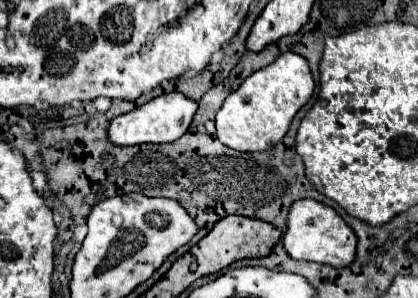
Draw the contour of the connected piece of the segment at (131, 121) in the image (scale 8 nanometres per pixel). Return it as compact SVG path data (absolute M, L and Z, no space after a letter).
M181 92L161 94L161 96L153 98L153 100L149 100L147 104L131 110L127 114L117 116L111 122L107 134L109 134L109 140L115 146L137 146L137 144L143 144L143 142L151 142L151 144L175 142L177 138L181 138L187 132L195 110L197 110L197 102L183 96Z

